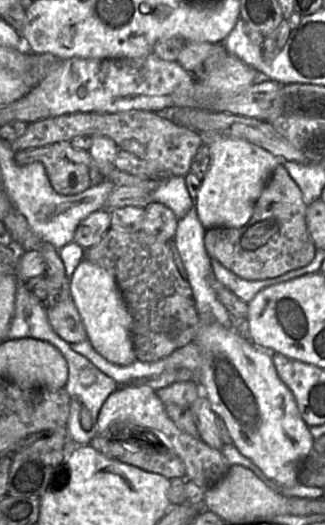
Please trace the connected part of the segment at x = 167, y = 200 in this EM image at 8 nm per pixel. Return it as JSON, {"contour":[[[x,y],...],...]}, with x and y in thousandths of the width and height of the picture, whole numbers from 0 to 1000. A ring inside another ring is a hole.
{"contour":[[[520,335],[495,343],[486,360],[468,366],[468,381],[523,396],[545,417],[563,415],[597,394],[597,381],[560,335]]]}

